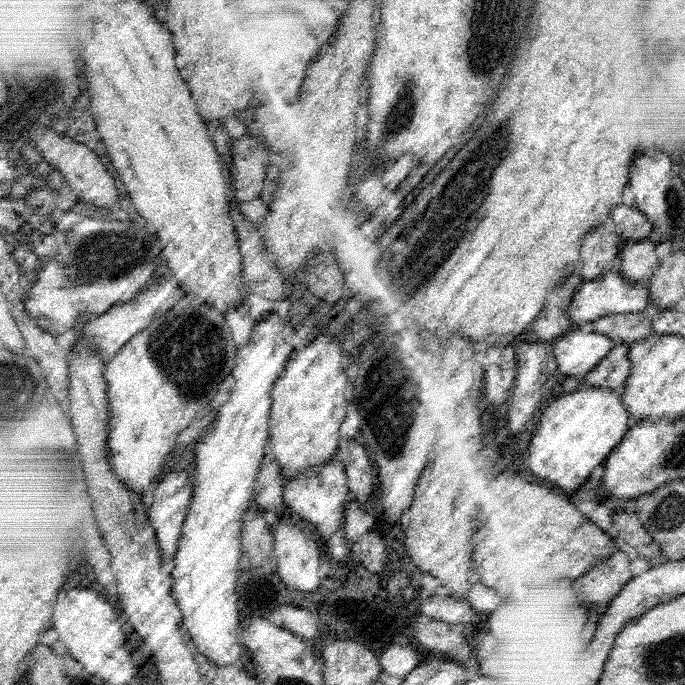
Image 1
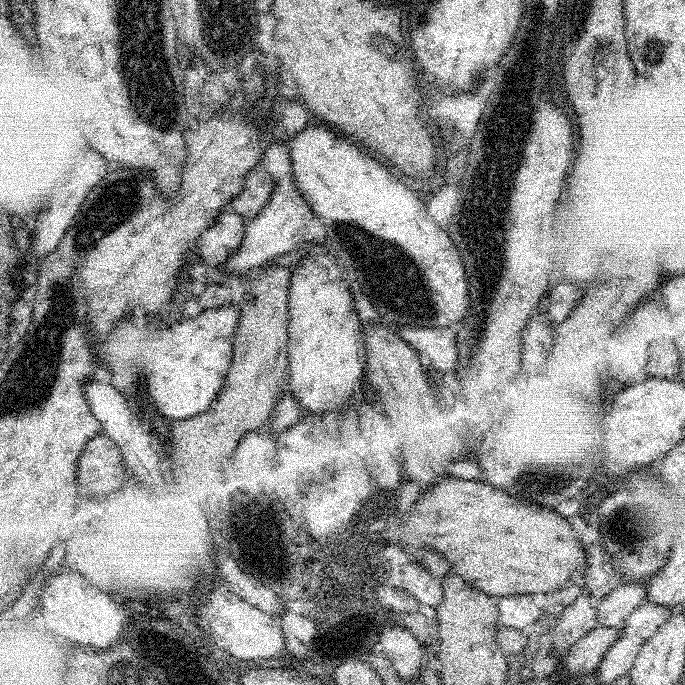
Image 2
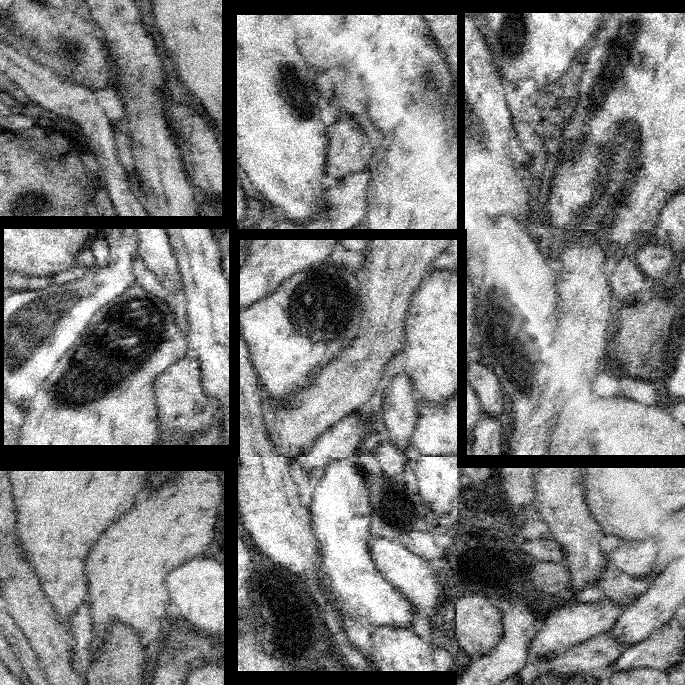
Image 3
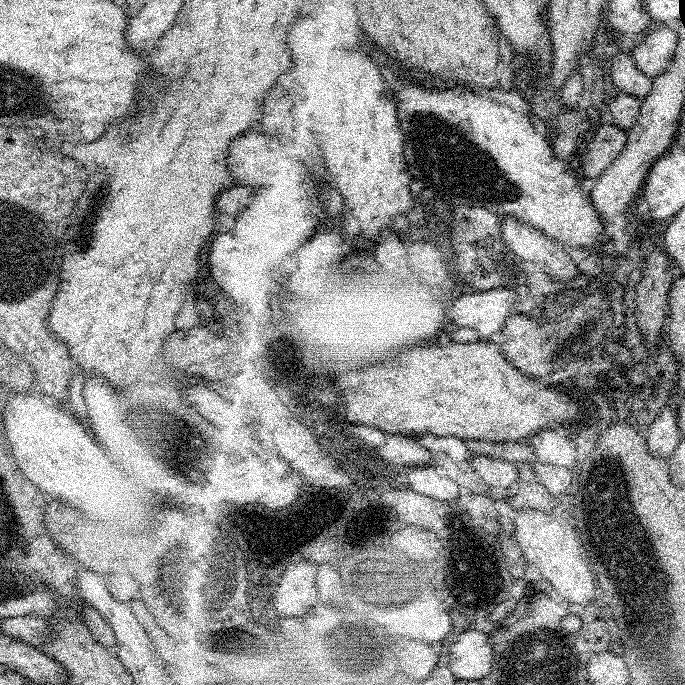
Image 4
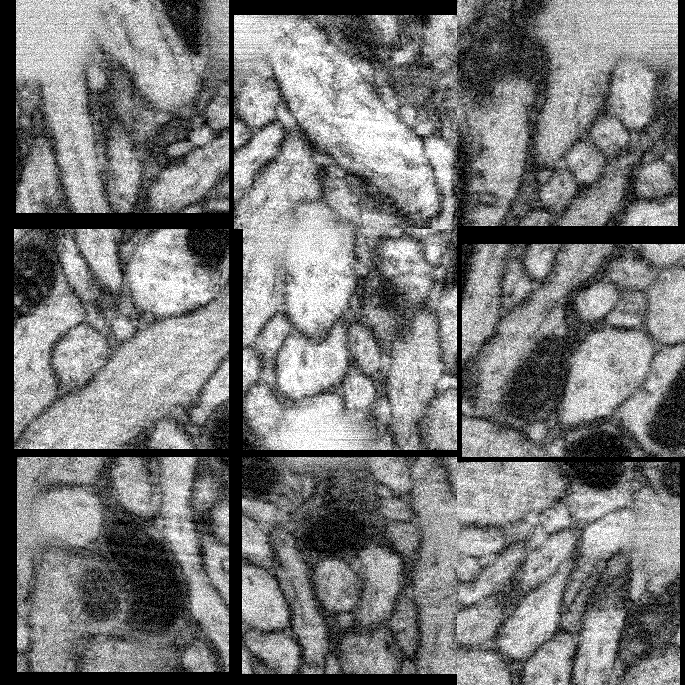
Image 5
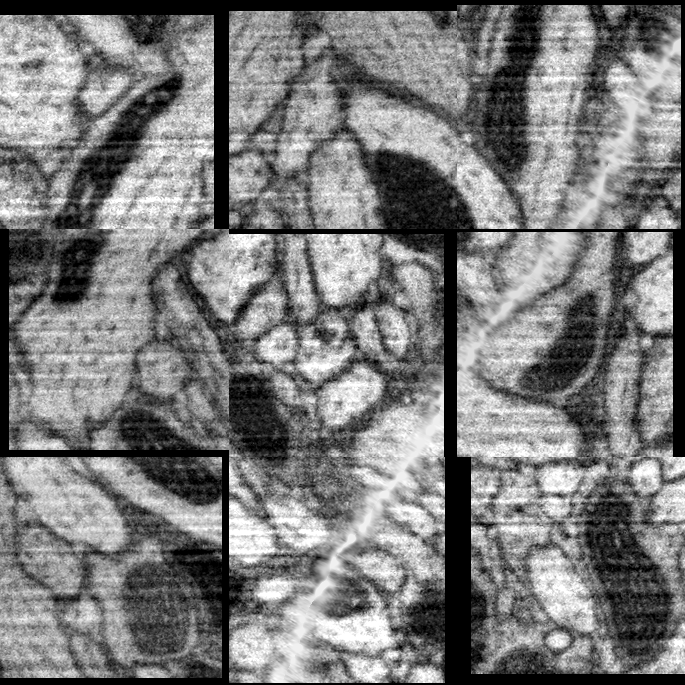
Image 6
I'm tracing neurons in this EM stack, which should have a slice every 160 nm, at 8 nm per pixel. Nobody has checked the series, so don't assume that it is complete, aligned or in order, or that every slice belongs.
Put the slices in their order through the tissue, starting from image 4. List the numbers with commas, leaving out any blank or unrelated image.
4, 6, 2, 5, 3, 1

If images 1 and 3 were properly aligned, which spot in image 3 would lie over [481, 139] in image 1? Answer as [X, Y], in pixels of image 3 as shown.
[586, 94]

